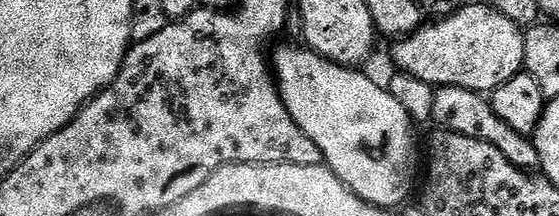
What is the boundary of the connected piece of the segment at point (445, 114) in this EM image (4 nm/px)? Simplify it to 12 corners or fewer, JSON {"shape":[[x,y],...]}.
{"shape":[[433,92],[430,121],[484,139],[512,164],[539,168],[533,140],[508,127],[483,94]]}

